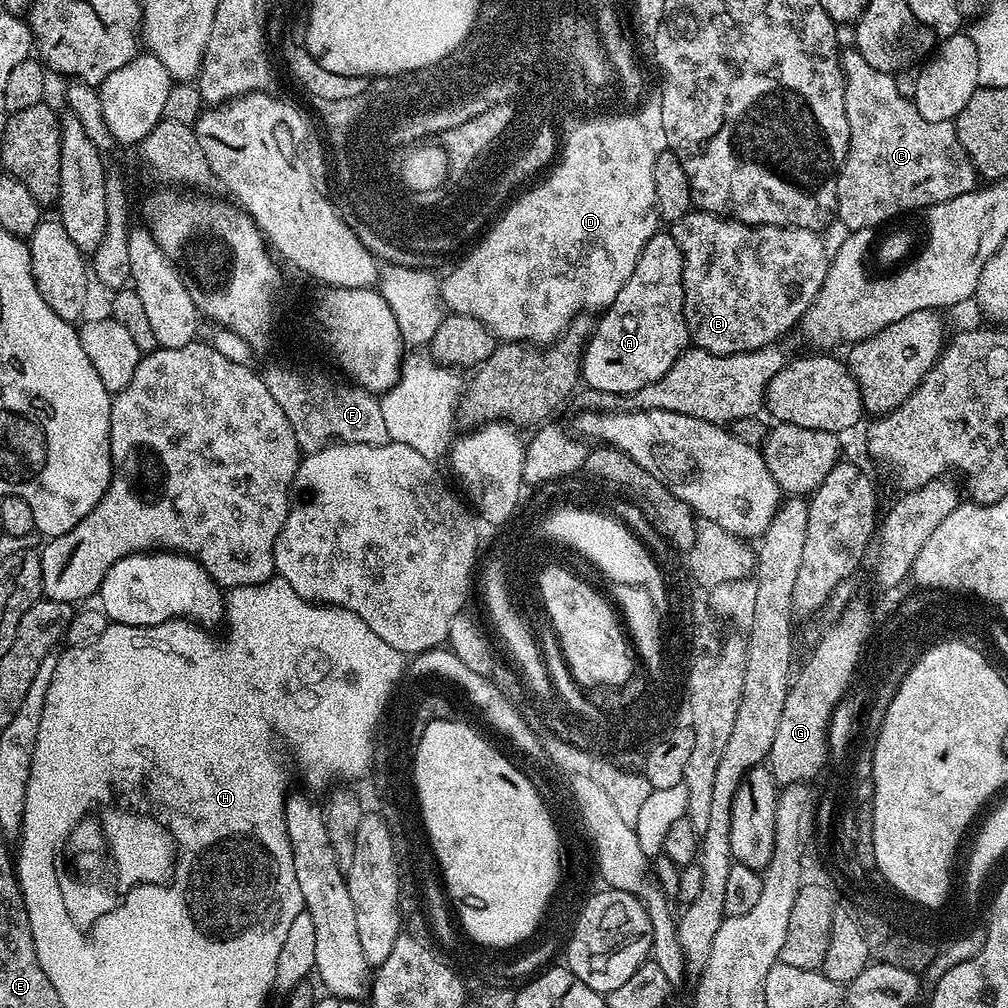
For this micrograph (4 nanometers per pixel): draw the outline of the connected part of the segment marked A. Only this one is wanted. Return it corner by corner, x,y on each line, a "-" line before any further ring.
657,230
650,242
646,242
626,286
622,286
614,302
603,309
597,319
596,329
584,347
580,375
591,391
609,392
617,398
627,397
650,382
658,382
658,378
662,378
662,374
666,374
666,370
670,370
670,366
674,366
676,359
689,347
688,327
684,317
683,273
684,259
678,242
674,242
671,231

